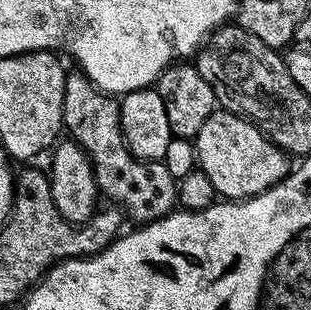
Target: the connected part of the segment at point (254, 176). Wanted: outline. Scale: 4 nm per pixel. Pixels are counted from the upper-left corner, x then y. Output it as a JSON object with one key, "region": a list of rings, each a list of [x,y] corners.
{"region":[[[216,110],[205,126],[201,126],[193,147],[199,155],[198,167],[209,174],[209,182],[213,182],[216,193],[223,200],[247,200],[250,196],[261,194],[279,184],[289,171],[288,153],[268,140],[257,125],[231,112]]]}

